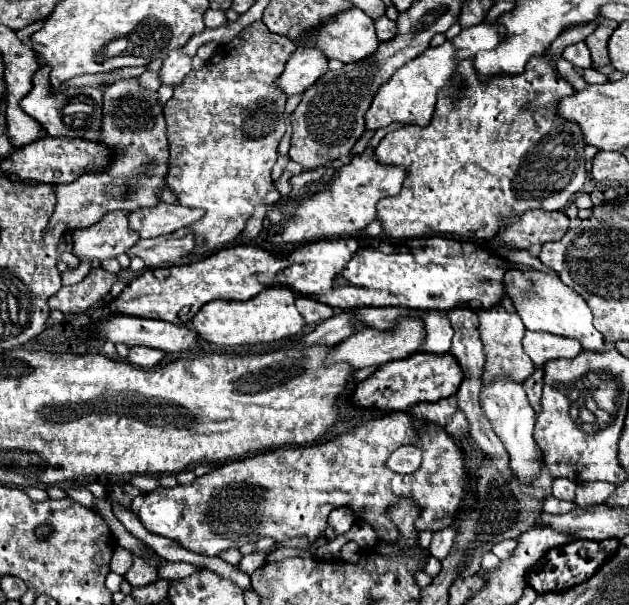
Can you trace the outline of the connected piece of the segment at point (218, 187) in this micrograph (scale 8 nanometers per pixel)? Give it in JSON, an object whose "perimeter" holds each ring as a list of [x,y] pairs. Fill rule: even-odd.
{"perimeter":[[[254,21],[230,43],[220,45],[216,55],[206,61],[200,71],[190,71],[184,83],[174,89],[174,95],[164,105],[166,137],[170,143],[170,169],[166,173],[166,185],[176,193],[180,205],[206,211],[200,221],[188,227],[194,235],[194,251],[186,255],[188,259],[196,259],[206,253],[210,255],[234,243],[258,205],[272,205],[280,199],[270,173],[276,163],[278,143],[286,131],[282,119],[286,97],[274,87],[274,81],[284,71],[284,65],[294,49],[296,47],[288,37],[274,35],[262,21]]]}

